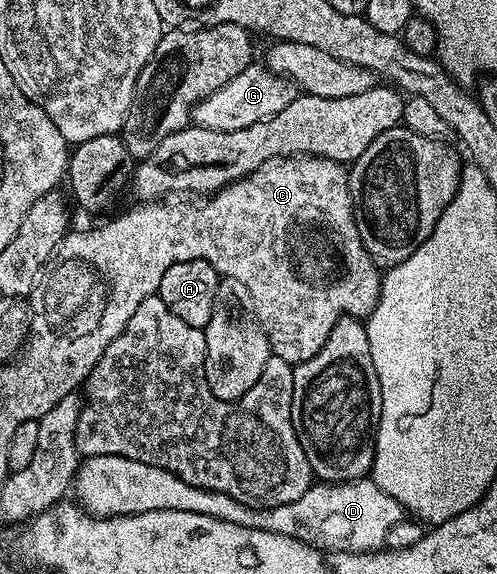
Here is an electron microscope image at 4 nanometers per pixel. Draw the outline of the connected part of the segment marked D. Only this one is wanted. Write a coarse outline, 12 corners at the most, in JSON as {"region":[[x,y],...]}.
{"region":[[123,456],[86,457],[99,518],[199,512],[326,552],[380,550],[403,507],[368,477],[260,510]]}

